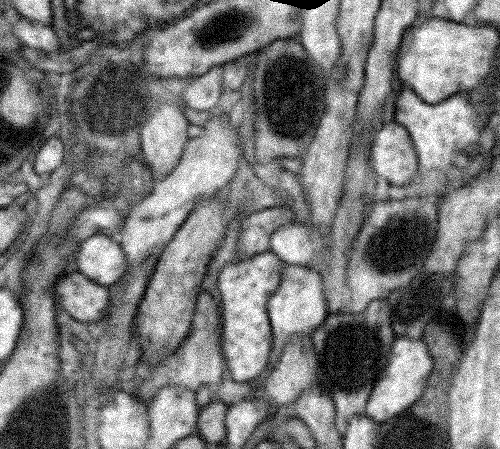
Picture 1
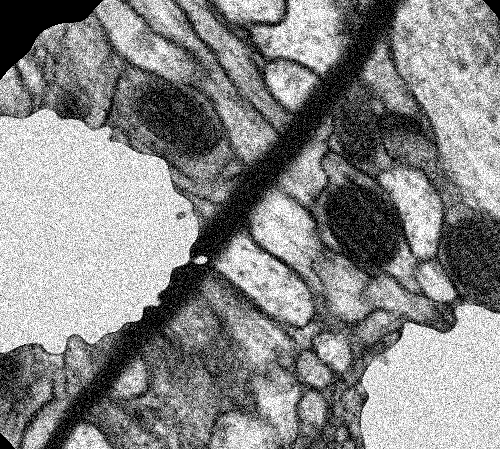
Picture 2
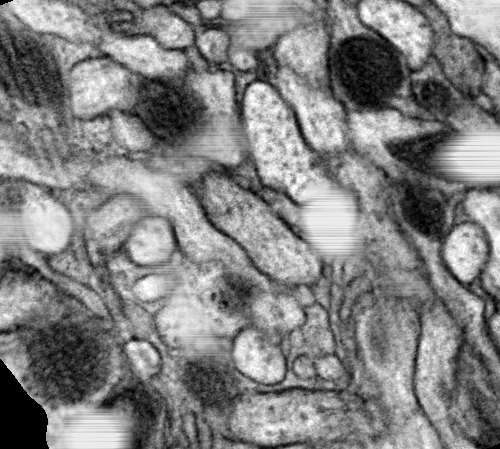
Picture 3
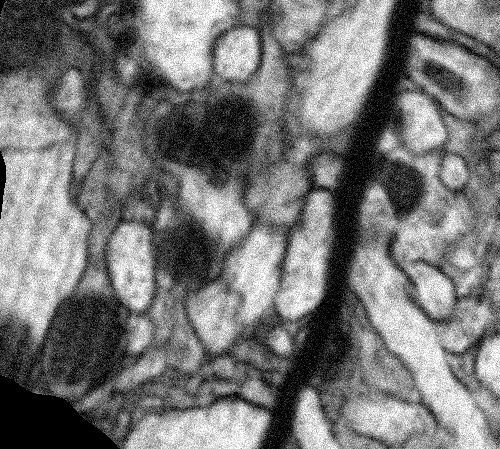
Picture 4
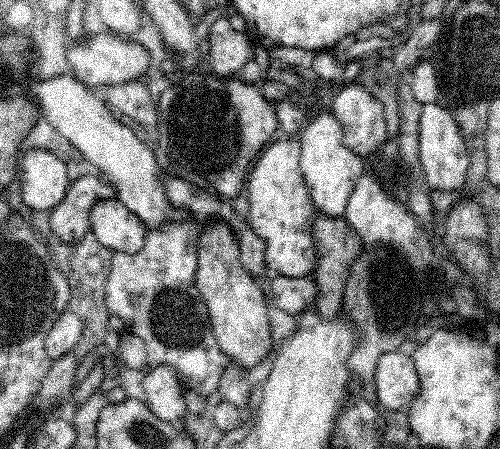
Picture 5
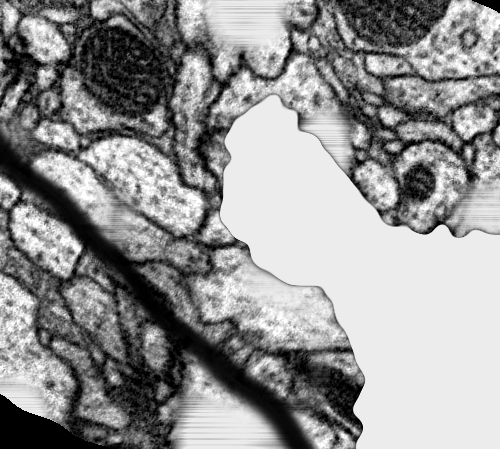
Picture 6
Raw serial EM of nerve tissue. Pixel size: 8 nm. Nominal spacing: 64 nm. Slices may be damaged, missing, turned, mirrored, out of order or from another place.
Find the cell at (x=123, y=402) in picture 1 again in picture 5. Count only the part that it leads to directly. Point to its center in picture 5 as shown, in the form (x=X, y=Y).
(x=100, y=59)

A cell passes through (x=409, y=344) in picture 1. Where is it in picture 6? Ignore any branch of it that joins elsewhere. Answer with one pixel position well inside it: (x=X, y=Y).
(x=58, y=247)

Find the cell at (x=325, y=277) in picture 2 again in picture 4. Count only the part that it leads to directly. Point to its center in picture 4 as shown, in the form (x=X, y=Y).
(x=213, y=311)

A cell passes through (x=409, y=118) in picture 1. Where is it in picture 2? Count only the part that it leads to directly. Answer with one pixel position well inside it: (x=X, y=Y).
(x=311, y=35)

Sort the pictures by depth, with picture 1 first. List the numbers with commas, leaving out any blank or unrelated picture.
1, 2, 3, 4, 5, 6

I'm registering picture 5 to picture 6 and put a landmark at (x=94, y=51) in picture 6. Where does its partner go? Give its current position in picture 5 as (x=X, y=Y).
(x=203, y=92)

